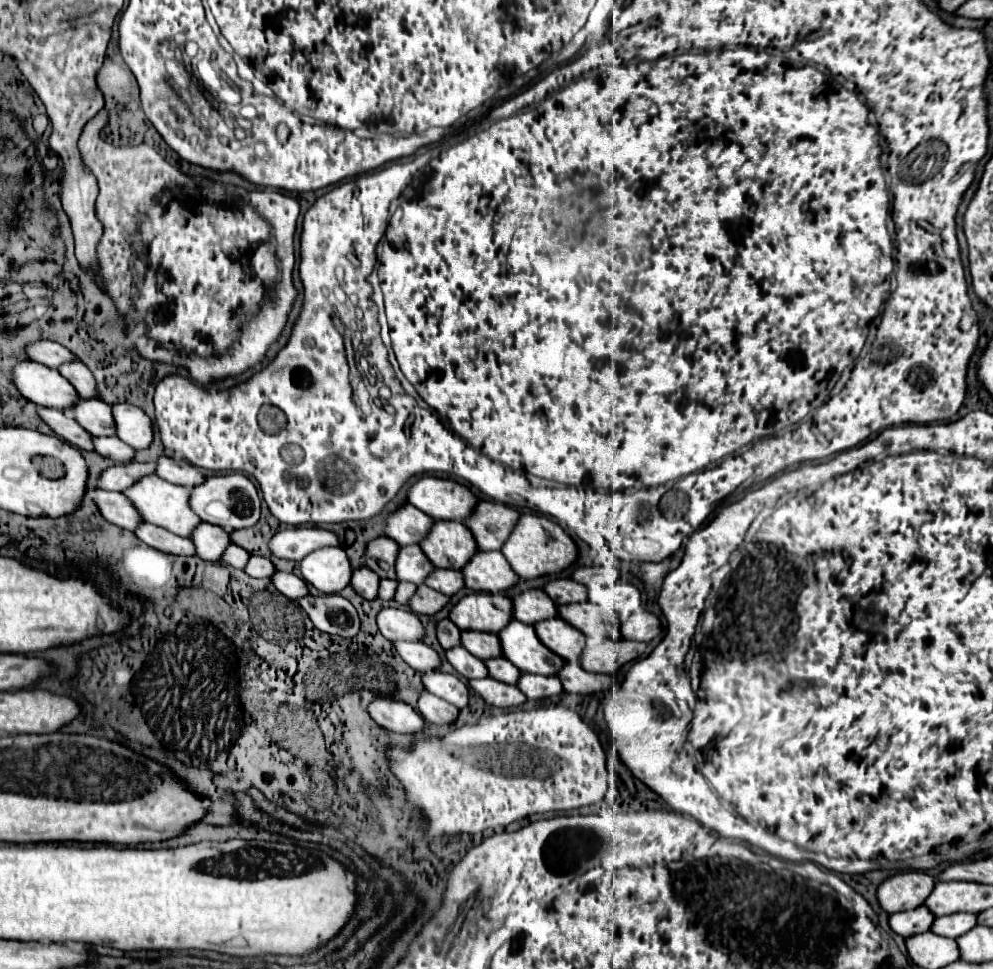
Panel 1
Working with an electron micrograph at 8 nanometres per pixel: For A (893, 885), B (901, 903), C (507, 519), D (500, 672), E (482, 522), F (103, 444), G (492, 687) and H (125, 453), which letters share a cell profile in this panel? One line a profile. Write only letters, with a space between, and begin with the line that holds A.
A B
C E
D
F H
G

